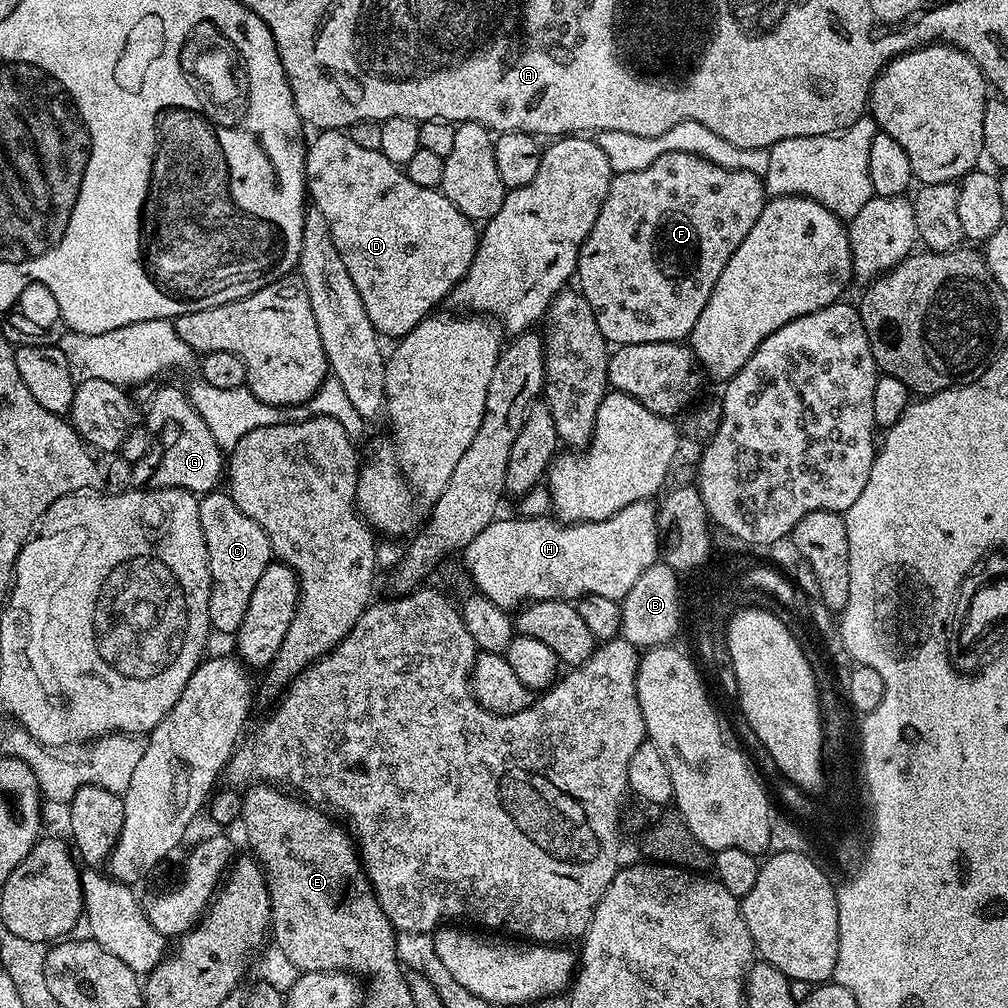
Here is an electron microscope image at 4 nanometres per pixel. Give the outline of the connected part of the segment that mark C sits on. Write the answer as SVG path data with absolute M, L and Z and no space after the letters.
M213 490L203 493L199 497L198 518L202 518L202 534L206 538L206 554L210 566L210 578L212 589L210 590L210 622L213 633L221 632L228 638L235 637L237 630L242 626L242 618L246 618L246 606L250 606L250 594L254 594L254 586L258 586L258 578L262 578L262 570L266 570L268 564L273 563L274 557L270 538L238 506L234 506L232 497L224 490Z

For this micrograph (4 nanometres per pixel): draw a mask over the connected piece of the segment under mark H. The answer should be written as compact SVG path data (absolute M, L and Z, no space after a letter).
M639 500L638 502L630 502L630 506L618 510L610 518L605 520L584 520L581 524L557 522L552 518L515 518L516 520L497 518L490 522L490 526L486 526L486 530L482 530L482 534L478 534L478 538L474 538L474 542L470 542L464 547L462 559L464 559L465 566L468 567L466 572L471 583L482 594L486 594L486 598L490 598L490 602L494 602L500 608L516 610L534 600L567 600L575 602L580 597L589 596L590 594L602 594L602 598L610 598L620 602L623 601L626 594L630 594L630 586L634 586L634 582L638 582L638 578L642 578L645 570L650 565L657 563L658 557L661 555L660 526L656 523L657 511L657 505L652 500Z

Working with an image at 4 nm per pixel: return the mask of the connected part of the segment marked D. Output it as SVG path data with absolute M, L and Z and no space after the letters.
M320 130L315 133L316 137L311 137L310 143L307 145L306 151L304 153L304 178L306 181L306 192L310 197L311 203L318 210L322 210L322 214L326 217L326 223L330 226L330 235L334 238L334 246L338 246L338 254L342 254L342 262L346 266L346 271L350 273L350 278L354 282L355 288L358 290L358 298L362 298L362 306L366 306L366 314L370 314L370 322L373 326L376 327L377 333L381 337L387 338L387 336L393 336L393 338L399 338L404 336L410 330L414 330L414 326L418 326L418 322L422 322L428 317L428 315L433 311L432 308L435 304L440 304L449 299L452 295L453 288L456 287L456 284L460 281L461 278L466 274L466 270L470 266L470 262L474 258L474 254L476 253L476 245L478 243L478 228L473 221L468 220L466 218L466 214L462 214L462 210L458 210L458 206L454 206L454 202L450 202L450 198L446 198L444 193L435 189L435 188L427 188L426 186L417 186L416 183L410 182L410 178L406 173L404 173L403 167L398 164L390 163L387 158L380 152L380 150L366 150L362 146L357 146L355 142L350 142L350 138L348 137L347 131L344 130Z

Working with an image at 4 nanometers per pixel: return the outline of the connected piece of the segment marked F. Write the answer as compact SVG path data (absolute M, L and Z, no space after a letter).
M662 154L662 158L650 162L646 170L615 173L610 182L610 190L602 202L602 210L586 242L582 242L576 263L576 276L578 281L580 280L578 291L586 298L586 302L590 302L590 310L594 310L594 318L598 318L598 330L602 330L609 345L687 341L694 330L694 322L698 322L698 314L702 314L702 310L706 310L706 302L710 302L710 294L714 282L718 282L718 274L726 270L726 262L730 262L730 254L734 254L734 250L742 246L742 238L746 238L754 222L758 222L758 214L762 214L765 203L766 193L761 177L746 170L723 168L694 154Z

